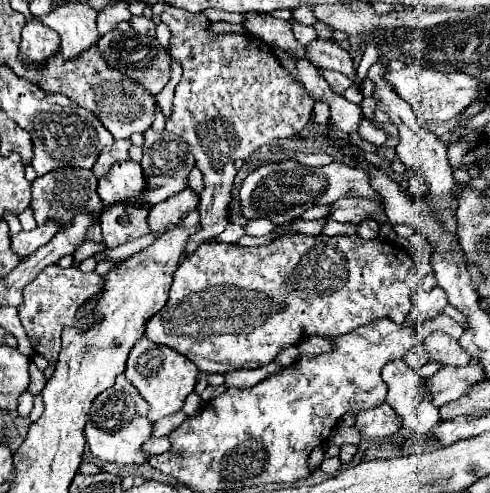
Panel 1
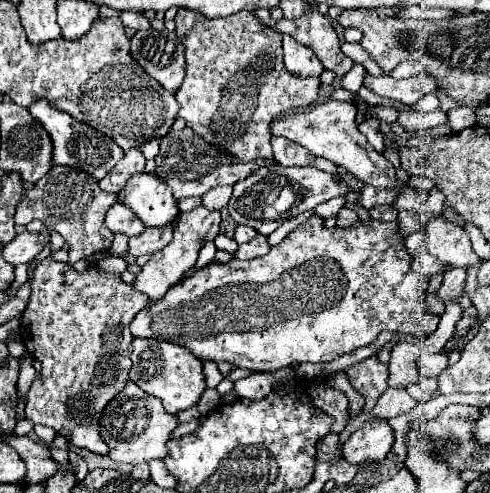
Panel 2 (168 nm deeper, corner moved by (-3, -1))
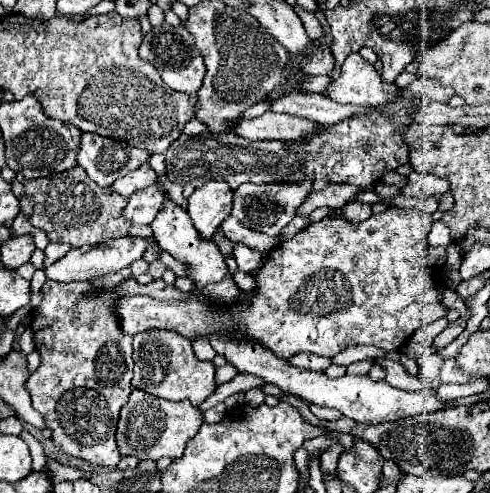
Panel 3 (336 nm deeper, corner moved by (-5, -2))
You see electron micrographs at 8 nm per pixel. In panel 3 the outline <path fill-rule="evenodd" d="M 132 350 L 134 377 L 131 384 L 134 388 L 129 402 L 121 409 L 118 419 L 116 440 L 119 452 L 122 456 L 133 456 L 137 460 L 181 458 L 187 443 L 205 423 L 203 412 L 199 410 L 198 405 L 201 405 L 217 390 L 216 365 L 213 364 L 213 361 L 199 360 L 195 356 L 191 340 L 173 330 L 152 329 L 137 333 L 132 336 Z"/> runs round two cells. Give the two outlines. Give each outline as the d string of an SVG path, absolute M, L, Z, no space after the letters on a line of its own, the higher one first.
M152 329L132 336L134 377L132 387L168 401L188 400L193 406L201 405L217 390L216 365L195 356L191 340L176 331Z
M133 388L129 402L121 409L116 440L122 456L133 456L137 460L159 460L181 458L187 443L204 425L203 412L188 400L168 401Z

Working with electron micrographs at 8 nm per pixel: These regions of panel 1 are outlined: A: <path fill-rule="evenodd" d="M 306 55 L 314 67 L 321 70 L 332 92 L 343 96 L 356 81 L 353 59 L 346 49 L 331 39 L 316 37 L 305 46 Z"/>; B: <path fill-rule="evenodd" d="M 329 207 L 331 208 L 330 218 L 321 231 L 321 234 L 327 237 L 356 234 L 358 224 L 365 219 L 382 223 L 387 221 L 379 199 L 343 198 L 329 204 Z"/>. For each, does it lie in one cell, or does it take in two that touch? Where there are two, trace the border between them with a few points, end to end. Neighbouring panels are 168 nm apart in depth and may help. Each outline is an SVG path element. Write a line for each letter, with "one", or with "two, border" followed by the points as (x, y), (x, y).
A: two, border (321, 70), (336, 70), (349, 76), (354, 81)
B: two, border (330, 218), (344, 223), (357, 226)

